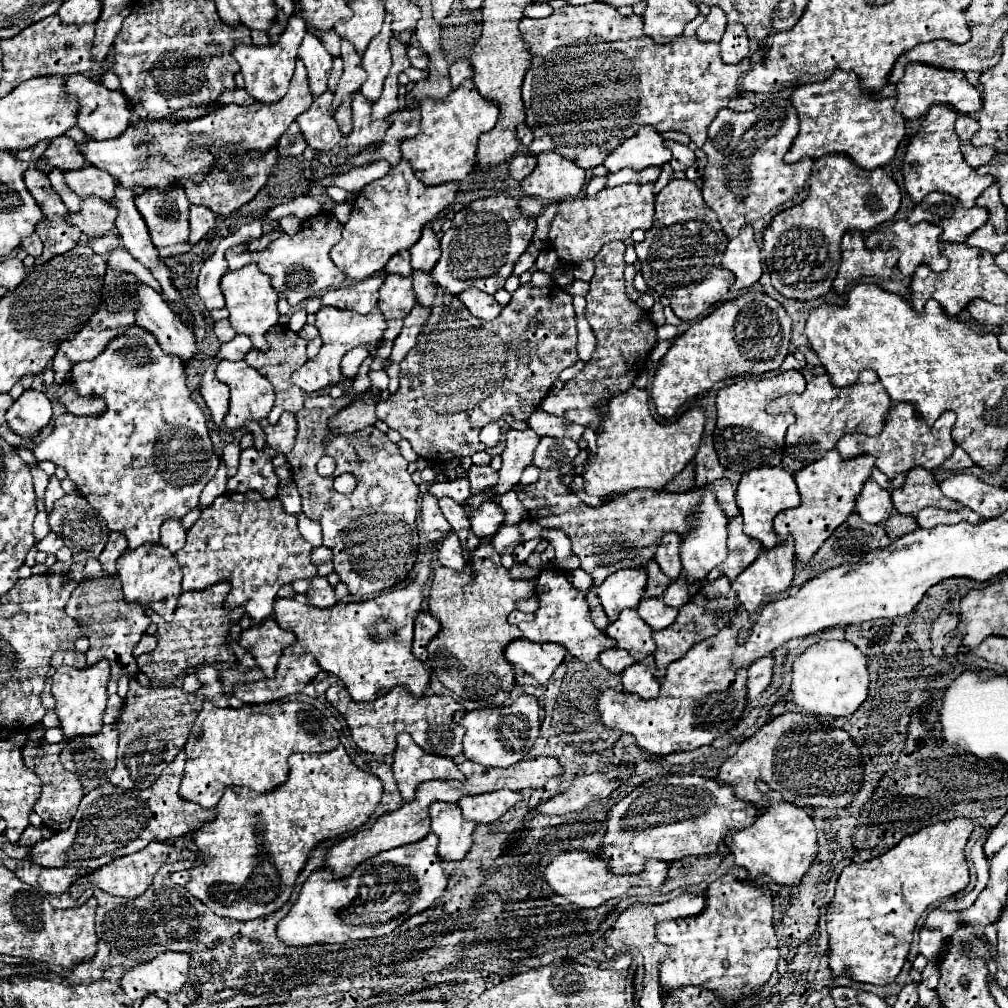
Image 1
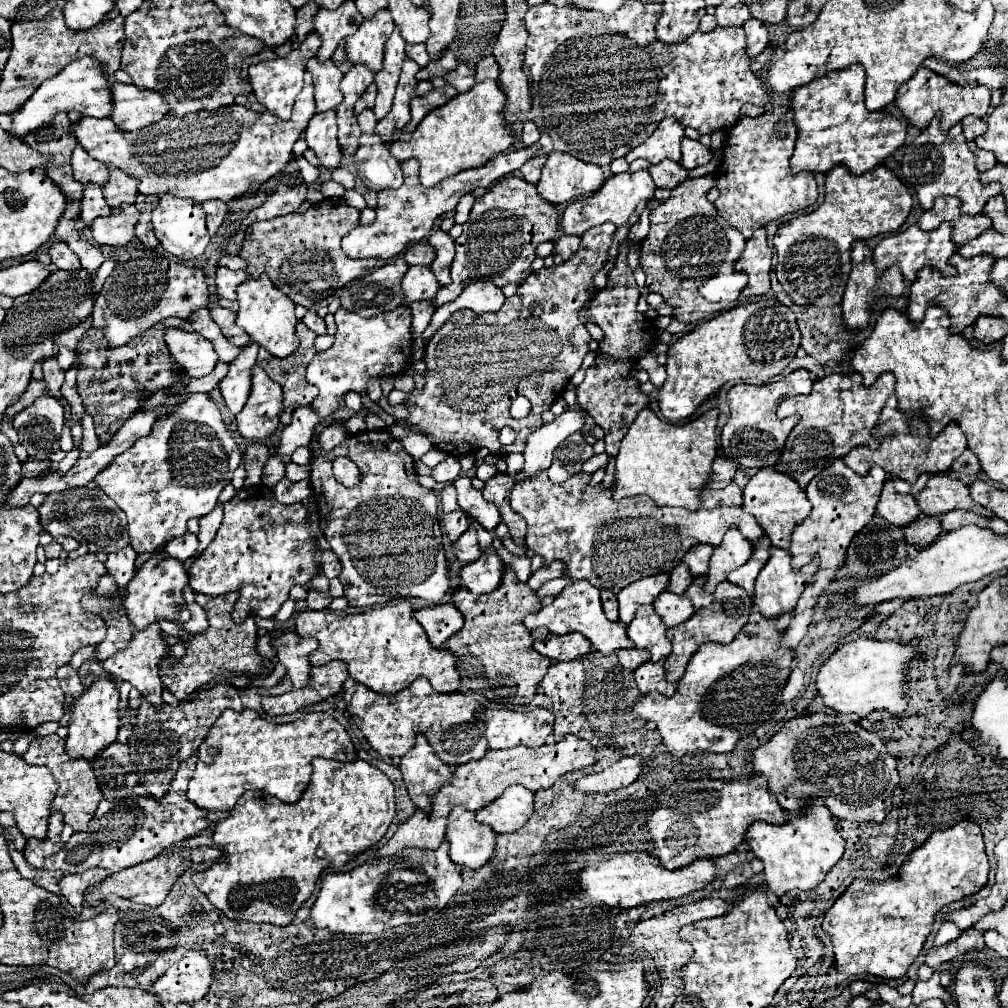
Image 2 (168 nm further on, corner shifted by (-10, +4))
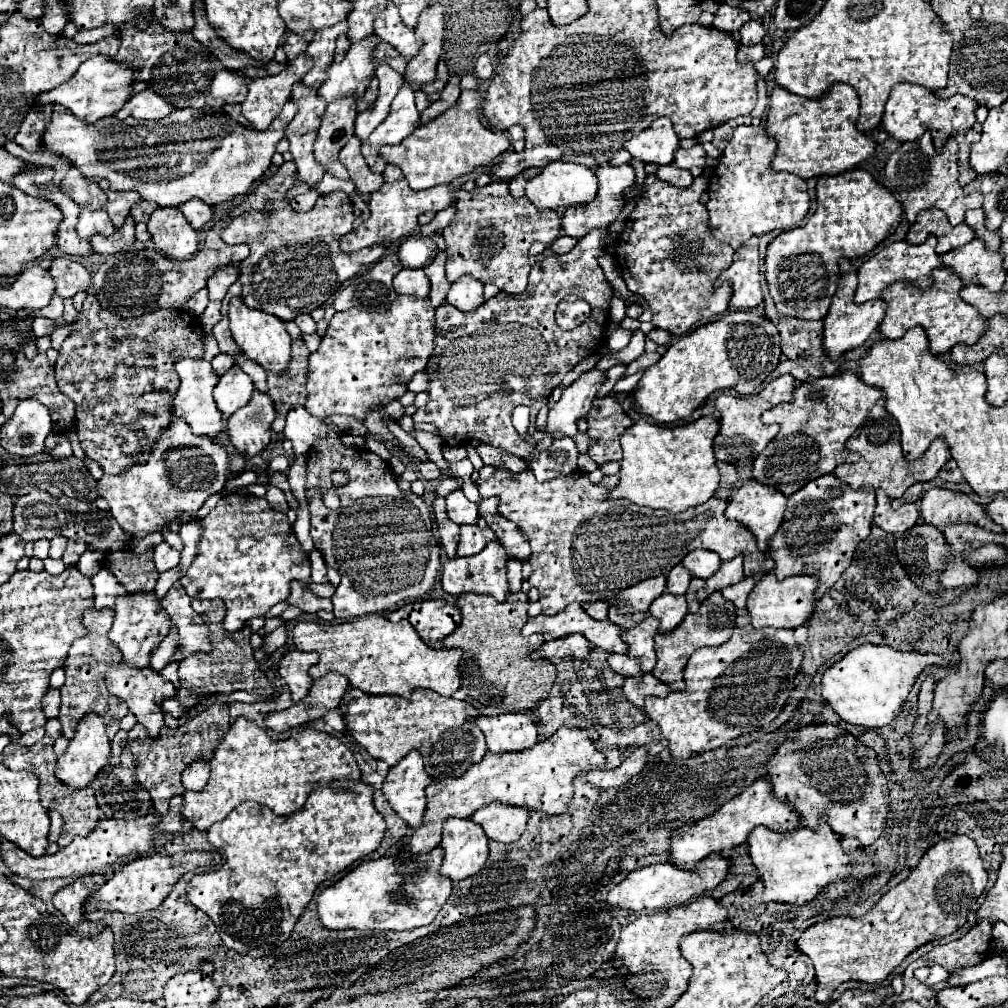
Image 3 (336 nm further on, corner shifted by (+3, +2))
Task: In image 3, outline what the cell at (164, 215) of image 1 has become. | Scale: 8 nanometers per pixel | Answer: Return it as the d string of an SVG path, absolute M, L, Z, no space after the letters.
M177 207L155 209L149 217L147 229L151 233L151 241L155 243L155 249L161 251L167 259L185 261L191 259L197 251L197 231Z

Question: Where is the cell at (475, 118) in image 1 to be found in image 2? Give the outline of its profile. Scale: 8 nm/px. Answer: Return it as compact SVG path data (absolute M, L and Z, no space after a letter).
M486 79L468 93L460 93L444 107L430 111L414 133L402 133L398 141L390 145L392 157L399 162L416 159L420 163L420 183L434 187L446 177L460 171L482 167L486 161L512 147L514 135L508 121L502 117L506 97L498 81Z

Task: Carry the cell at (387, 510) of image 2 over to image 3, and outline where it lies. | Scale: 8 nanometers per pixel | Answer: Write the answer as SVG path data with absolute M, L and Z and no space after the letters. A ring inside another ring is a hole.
M329 435L321 441L317 441L311 447L309 463L307 463L307 499L309 499L309 511L311 511L311 537L315 541L315 547L321 551L325 563L329 567L337 569L341 575L341 583L335 589L333 599L333 613L337 619L353 619L369 613L385 613L395 609L395 605L405 605L419 601L427 593L433 591L439 579L441 569L441 557L439 547L433 537L433 521L429 515L429 509L425 501L411 493L401 491L397 487L397 479L393 475L393 469L387 461L383 461L379 455L369 451L367 447L347 447L337 441L337 435ZM331 471L345 471L349 475L347 487L339 489L337 495L341 497L339 509L327 509L323 503L323 495L327 489L331 489L329 473Z

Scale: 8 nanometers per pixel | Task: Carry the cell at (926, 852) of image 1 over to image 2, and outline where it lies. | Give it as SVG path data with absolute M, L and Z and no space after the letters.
M962 821L962 823L958 823L958 825L950 827L950 829L944 829L944 831L936 831L936 833L932 833L930 839L928 839L922 847L914 849L914 851L908 855L906 863L902 865L900 873L898 873L894 879L888 879L888 881L884 881L884 883L870 883L870 881L862 881L862 879L854 881L854 883L846 889L846 893L844 893L844 895L832 905L832 911L828 909L828 913L826 913L828 917L826 917L824 923L822 923L822 929L824 929L824 931L826 931L826 925L846 925L846 927L840 927L840 929L830 929L832 943L834 943L834 965L836 965L838 973L842 973L842 975L870 973L870 975L878 975L878 977L884 977L884 979L900 979L900 977L904 977L906 971L908 971L908 967L912 965L912 961L914 961L916 955L920 953L924 941L926 941L928 935L932 933L932 923L934 923L936 913L938 913L944 905L950 905L952 901L958 901L958 899L964 899L964 897L970 897L970 895L978 893L978 891L986 885L986 881L988 881L988 871L990 871L990 863L988 863L988 857L986 857L986 853L984 853L984 841L982 841L980 827L978 827L976 823Z

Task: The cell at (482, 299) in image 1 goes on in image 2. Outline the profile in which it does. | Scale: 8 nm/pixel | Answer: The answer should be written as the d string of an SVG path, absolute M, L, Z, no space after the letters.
M476 281L476 283L470 283L458 299L442 305L436 309L436 313L432 315L432 323L430 327L426 329L426 333L414 341L414 361L422 359L424 357L424 337L432 337L444 321L448 321L448 317L458 311L458 309L472 309L474 313L482 315L482 313L488 313L488 311L498 311L502 307L502 303L506 301L504 293L500 287L496 287L494 283L490 281Z

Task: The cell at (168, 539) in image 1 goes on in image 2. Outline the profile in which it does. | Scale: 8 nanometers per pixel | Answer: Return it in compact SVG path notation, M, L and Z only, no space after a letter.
M186 533L186 535L182 535L182 537L176 537L176 539L172 539L168 545L166 545L166 553L170 555L170 557L174 557L174 559L178 559L178 561L186 561L186 559L190 559L194 553L196 553L196 549L198 549L198 537L196 535L192 535L192 533Z

